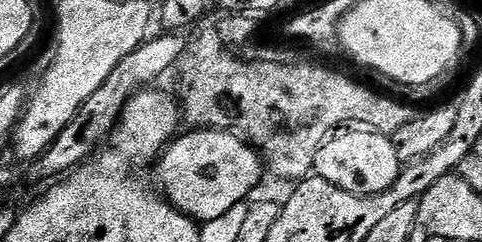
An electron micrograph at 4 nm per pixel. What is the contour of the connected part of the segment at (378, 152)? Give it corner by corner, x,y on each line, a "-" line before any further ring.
349,129
322,142
313,171
316,178
331,181
331,185
339,185
339,189
347,189
356,195
374,195
395,185
401,176
402,166
390,136
372,129

